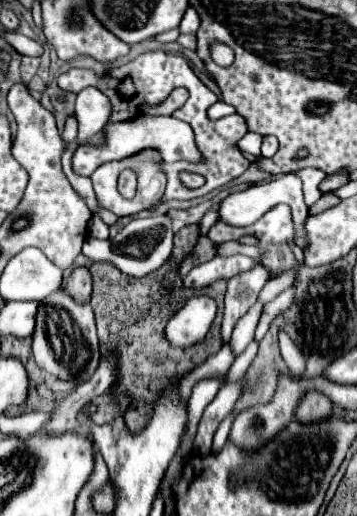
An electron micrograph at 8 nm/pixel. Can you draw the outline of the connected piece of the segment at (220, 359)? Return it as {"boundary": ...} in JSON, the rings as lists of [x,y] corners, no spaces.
{"boundary":[[[225,343],[221,347],[221,353],[209,357],[203,365],[199,365],[197,369],[193,369],[189,375],[183,377],[183,381],[181,381],[181,395],[183,395],[183,399],[189,399],[191,385],[195,385],[199,381],[199,377],[207,377],[211,373],[227,371],[229,365],[233,365],[233,361],[235,361],[235,355],[233,355],[233,349],[231,349],[231,343]]]}

